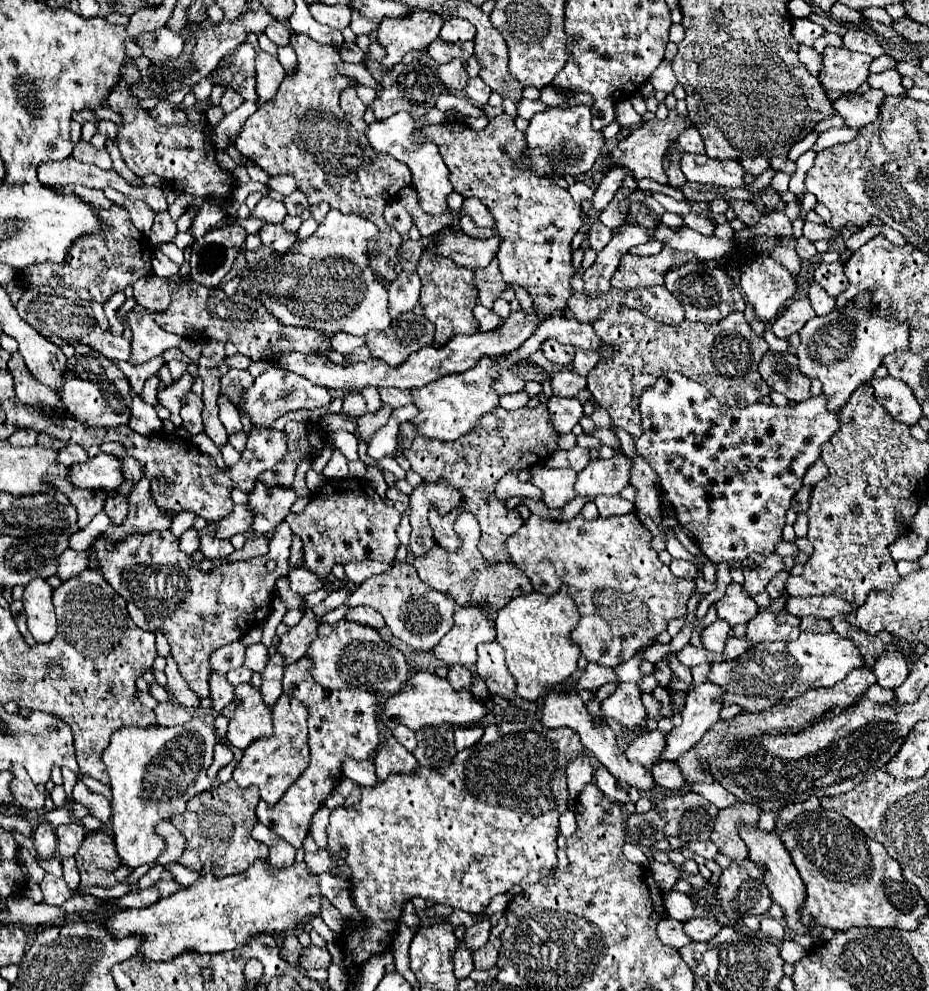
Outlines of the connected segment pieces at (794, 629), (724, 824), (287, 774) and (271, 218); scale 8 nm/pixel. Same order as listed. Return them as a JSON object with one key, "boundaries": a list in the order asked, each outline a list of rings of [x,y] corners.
{"boundaries":[[[[785,609],[761,611],[747,623],[747,639],[751,639],[753,645],[761,641],[795,641],[801,633],[799,621],[801,619],[789,615]]],[[[737,803],[735,807],[721,809],[717,813],[715,829],[711,833],[711,841],[717,845],[719,853],[727,855],[733,861],[747,859],[747,847],[739,837],[737,821],[757,821],[761,815],[761,809],[747,803]]],[[[283,695],[273,707],[273,735],[261,737],[253,741],[245,753],[239,765],[233,771],[233,779],[239,783],[239,787],[257,785],[261,789],[263,801],[273,807],[283,793],[297,781],[297,777],[307,769],[309,765],[309,747],[307,747],[307,709],[301,705],[301,701]]],[[[263,197],[255,209],[251,211],[253,217],[259,217],[259,219],[265,219],[267,223],[283,223],[285,215],[287,215],[287,209],[281,201],[273,201],[271,197]]]]}

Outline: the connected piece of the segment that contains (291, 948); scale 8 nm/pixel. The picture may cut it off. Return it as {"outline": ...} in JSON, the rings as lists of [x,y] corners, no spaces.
{"outline":[[[287,935],[283,939],[283,945],[281,945],[281,953],[283,953],[283,959],[289,961],[291,965],[299,965],[299,955],[301,955],[303,947],[301,943],[297,941],[295,935]]]}

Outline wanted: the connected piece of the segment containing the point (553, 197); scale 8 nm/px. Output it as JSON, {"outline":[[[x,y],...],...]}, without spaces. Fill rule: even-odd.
{"outline":[[[505,113],[497,115],[489,121],[489,125],[483,131],[473,131],[463,121],[445,121],[438,125],[427,126],[422,132],[414,133],[411,135],[411,140],[435,143],[447,169],[451,171],[449,177],[451,177],[453,189],[457,193],[461,193],[463,197],[477,197],[493,213],[495,229],[501,237],[497,261],[499,261],[503,279],[509,283],[509,287],[513,283],[519,283],[521,287],[525,287],[531,293],[533,303],[537,305],[537,311],[543,315],[555,315],[555,313],[567,311],[567,299],[573,295],[573,289],[571,289],[571,277],[573,277],[571,239],[575,237],[575,233],[581,227],[581,215],[579,215],[581,205],[575,205],[569,191],[555,185],[555,181],[551,181],[547,177],[537,177],[533,171],[517,169],[517,167],[509,165],[511,161],[505,161],[505,157],[517,157],[525,143],[523,133],[513,123],[513,117],[505,115]],[[501,145],[507,147],[507,153],[501,151]]]}

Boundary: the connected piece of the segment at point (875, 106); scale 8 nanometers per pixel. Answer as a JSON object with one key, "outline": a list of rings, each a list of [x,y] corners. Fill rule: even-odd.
{"outline":[[[869,89],[861,95],[843,95],[833,101],[833,109],[843,117],[849,129],[861,129],[879,115],[879,105],[885,99],[885,93],[879,89]]]}

